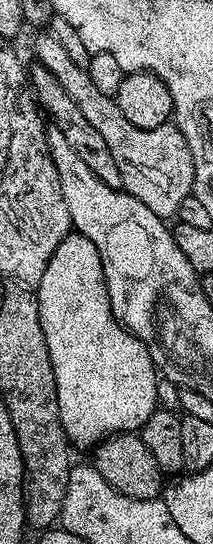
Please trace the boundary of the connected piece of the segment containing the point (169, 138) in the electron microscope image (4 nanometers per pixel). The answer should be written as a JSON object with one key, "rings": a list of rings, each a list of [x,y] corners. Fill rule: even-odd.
{"rings":[[[51,30],[41,31],[44,32],[32,43],[36,50],[35,60],[58,77],[58,85],[62,85],[62,89],[74,97],[74,105],[82,109],[86,121],[90,121],[90,125],[102,133],[102,141],[106,141],[110,153],[114,153],[118,173],[122,173],[123,190],[142,201],[142,205],[146,205],[146,209],[150,209],[150,213],[159,219],[171,220],[178,205],[182,205],[182,200],[192,194],[194,185],[194,161],[190,145],[186,145],[186,137],[182,137],[172,121],[158,125],[158,129],[140,129],[138,125],[130,125],[130,121],[122,117],[122,109],[118,109],[115,98],[111,94],[104,95],[103,89],[87,75],[89,72],[77,67],[74,57],[62,49],[62,41],[58,41]]]}

